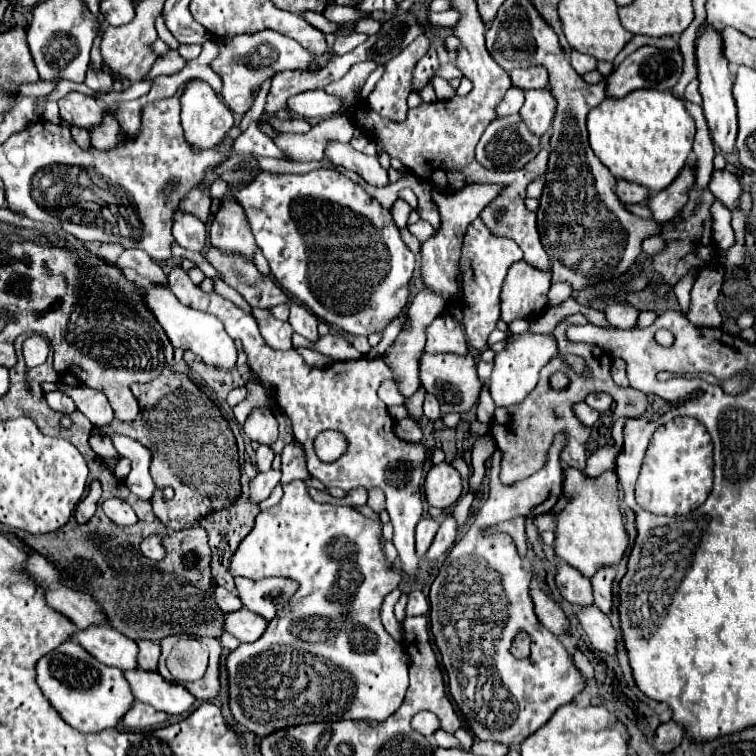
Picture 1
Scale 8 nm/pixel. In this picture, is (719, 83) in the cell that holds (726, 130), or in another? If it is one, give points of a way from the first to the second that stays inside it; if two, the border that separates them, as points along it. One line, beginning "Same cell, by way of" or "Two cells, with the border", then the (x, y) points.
Same cell, by way of (727, 107)

